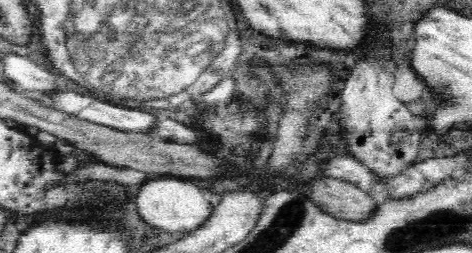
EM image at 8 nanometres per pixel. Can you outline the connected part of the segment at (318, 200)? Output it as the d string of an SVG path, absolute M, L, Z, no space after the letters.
M326 176L323 179L309 179L303 186L311 180L313 185L309 187L307 198L337 219L364 220L377 207L367 192L348 181Z

